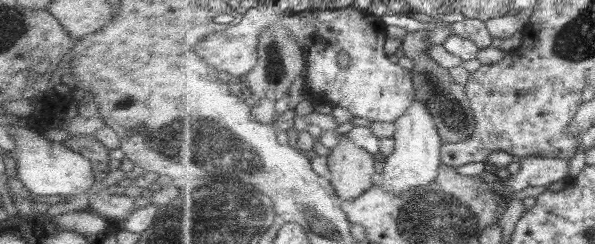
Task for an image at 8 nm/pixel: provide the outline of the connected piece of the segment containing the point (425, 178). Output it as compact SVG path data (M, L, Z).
M415 99L411 105L411 110L403 115L396 122L398 148L396 152L386 160L383 172L375 176L373 187L383 187L389 193L395 193L401 197L415 188L431 185L437 182L441 175L442 167L445 165L442 160L442 149L445 143L444 138L439 133L435 115L427 107L427 103Z

